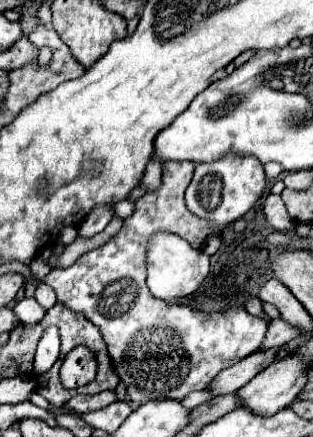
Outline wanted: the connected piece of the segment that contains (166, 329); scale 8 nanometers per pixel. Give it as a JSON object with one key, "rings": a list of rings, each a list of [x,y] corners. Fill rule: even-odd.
{"rings":[[[170,162],[164,166],[162,176],[162,188],[152,194],[144,194],[140,200],[136,200],[136,212],[126,218],[122,230],[106,242],[102,248],[86,252],[82,258],[78,258],[70,268],[54,268],[42,282],[46,282],[50,288],[54,288],[58,302],[66,308],[84,314],[94,326],[100,328],[100,334],[104,342],[108,344],[108,354],[112,358],[116,374],[124,380],[128,396],[134,404],[146,404],[150,400],[182,400],[190,392],[206,390],[208,384],[228,366],[236,364],[238,360],[246,358],[248,354],[260,350],[268,320],[256,318],[248,314],[242,306],[226,306],[220,312],[202,312],[180,304],[166,304],[160,298],[154,298],[146,286],[146,246],[150,240],[150,234],[156,230],[174,232],[186,238],[190,246],[200,248],[204,240],[214,233],[214,227],[210,226],[208,220],[198,218],[186,208],[184,202],[184,190],[192,180],[194,166],[190,162]]]}

